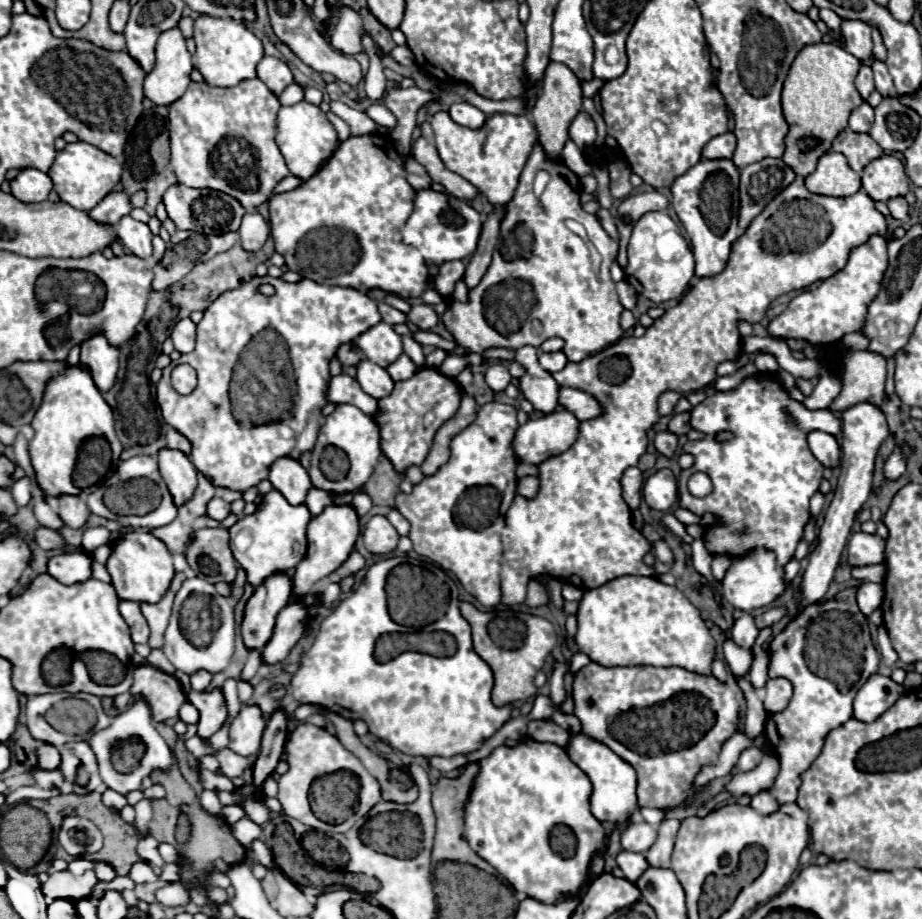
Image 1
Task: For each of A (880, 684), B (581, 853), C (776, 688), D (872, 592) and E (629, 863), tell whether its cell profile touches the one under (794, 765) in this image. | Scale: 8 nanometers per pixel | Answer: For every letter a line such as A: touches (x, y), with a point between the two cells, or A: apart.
A: touches (857, 691)
B: apart
C: touches (791, 695)
D: touches (855, 599)
E: apart

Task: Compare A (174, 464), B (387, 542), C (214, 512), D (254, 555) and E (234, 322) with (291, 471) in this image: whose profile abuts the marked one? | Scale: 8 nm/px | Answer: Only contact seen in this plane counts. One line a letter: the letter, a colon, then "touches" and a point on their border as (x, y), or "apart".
A: apart
B: apart
C: apart
D: touches (286, 499)
E: touches (277, 459)

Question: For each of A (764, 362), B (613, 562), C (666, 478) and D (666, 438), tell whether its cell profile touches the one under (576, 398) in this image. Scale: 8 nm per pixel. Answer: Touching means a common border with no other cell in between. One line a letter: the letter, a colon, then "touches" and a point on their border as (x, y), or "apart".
A: apart
B: touches (592, 395)
C: apart
D: apart

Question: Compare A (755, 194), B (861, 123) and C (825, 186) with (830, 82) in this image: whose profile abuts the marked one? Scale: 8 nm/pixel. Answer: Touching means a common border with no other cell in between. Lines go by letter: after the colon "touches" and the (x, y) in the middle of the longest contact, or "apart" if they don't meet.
A: touches (788, 166)
B: touches (852, 111)
C: touches (817, 163)

